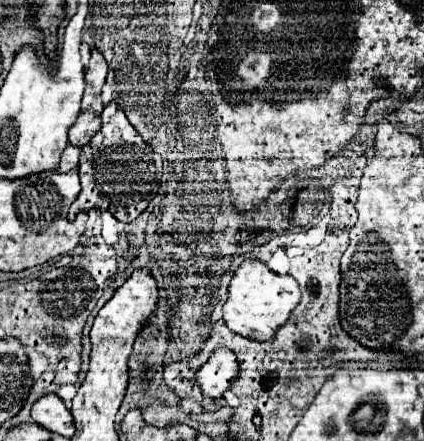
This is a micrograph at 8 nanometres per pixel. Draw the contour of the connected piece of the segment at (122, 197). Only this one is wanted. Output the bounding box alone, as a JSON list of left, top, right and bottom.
[71,102,163,222]

